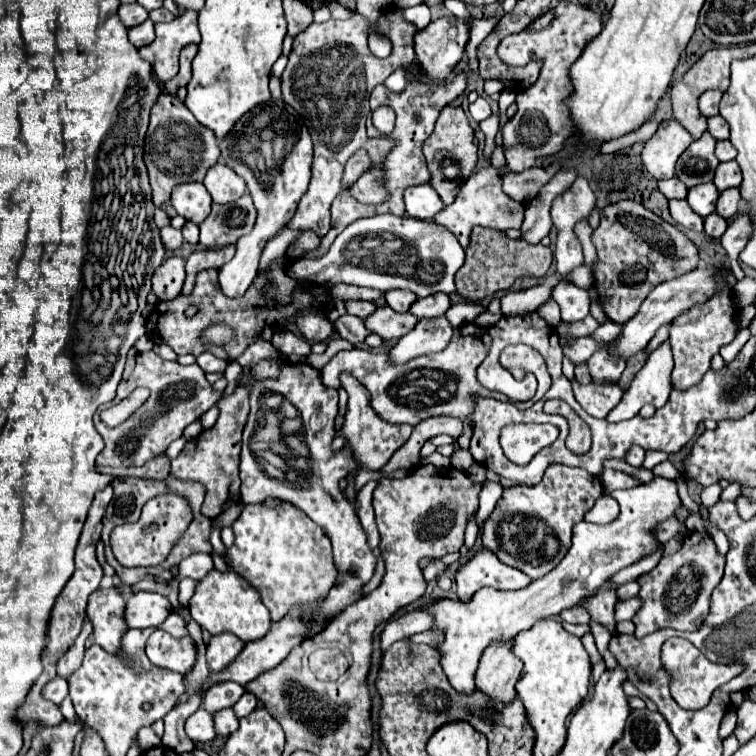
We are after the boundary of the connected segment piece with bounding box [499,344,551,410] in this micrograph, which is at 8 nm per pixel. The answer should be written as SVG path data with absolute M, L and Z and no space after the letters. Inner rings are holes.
M524 344L507 346L502 351L499 361L517 380L520 380L526 373L531 372L539 381L539 387L537 387L536 394L532 399L527 402L514 402L518 409L525 410L532 407L551 387L549 385L549 371L545 367L545 361L530 346Z

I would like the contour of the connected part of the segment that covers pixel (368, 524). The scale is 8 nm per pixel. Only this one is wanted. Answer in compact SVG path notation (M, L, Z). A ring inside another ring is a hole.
M369 481L357 495L357 513L361 519L363 529L367 529L367 537L369 537L369 545L373 549L377 549L379 545L379 533L377 533L377 525L375 525L375 511L373 511L373 491L377 487L377 481Z

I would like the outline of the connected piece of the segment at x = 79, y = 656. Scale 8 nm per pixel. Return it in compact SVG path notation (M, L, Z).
M85 623L79 637L75 639L75 645L59 659L59 665L57 665L57 675L61 677L69 677L75 669L79 669L81 661L83 661L83 655L85 655L85 641L87 637L93 633L93 625L91 623Z

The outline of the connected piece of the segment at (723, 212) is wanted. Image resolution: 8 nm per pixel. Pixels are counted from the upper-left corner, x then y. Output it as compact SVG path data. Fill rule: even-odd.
M725 189L721 195L719 195L719 201L717 201L717 213L725 219L731 219L737 215L737 207L739 207L739 201L741 201L741 193L739 189Z

